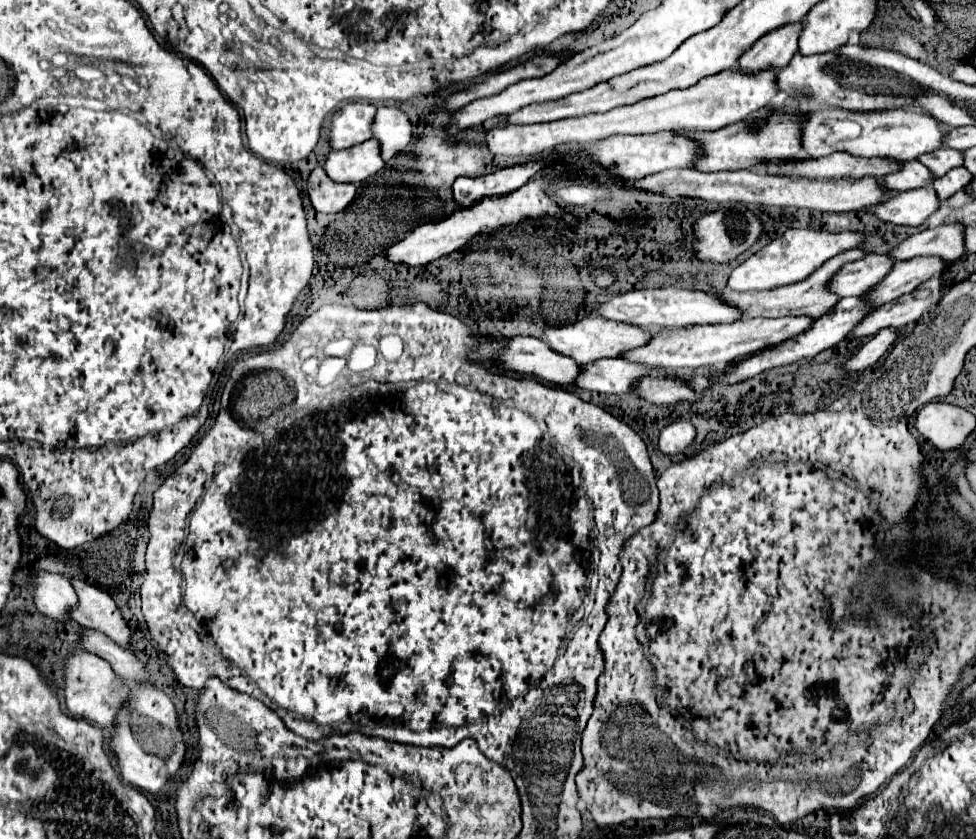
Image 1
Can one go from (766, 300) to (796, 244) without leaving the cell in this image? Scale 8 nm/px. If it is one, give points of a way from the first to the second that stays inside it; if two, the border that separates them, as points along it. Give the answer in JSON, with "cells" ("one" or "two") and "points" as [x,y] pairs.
{"cells":"two","points":[[728,287],[736,292],[744,293],[773,290],[780,286],[802,282],[802,280],[806,280],[808,276],[811,276],[830,258],[851,250]]}

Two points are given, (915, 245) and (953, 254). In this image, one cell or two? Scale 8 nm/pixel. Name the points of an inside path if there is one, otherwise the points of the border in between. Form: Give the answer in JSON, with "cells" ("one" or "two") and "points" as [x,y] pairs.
{"cells":"one","points":[[934,248]]}

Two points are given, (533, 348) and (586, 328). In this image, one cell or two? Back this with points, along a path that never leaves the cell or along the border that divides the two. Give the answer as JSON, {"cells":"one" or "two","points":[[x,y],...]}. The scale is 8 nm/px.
{"cells":"two","points":[[541,338],[552,350],[573,358],[581,365]]}

